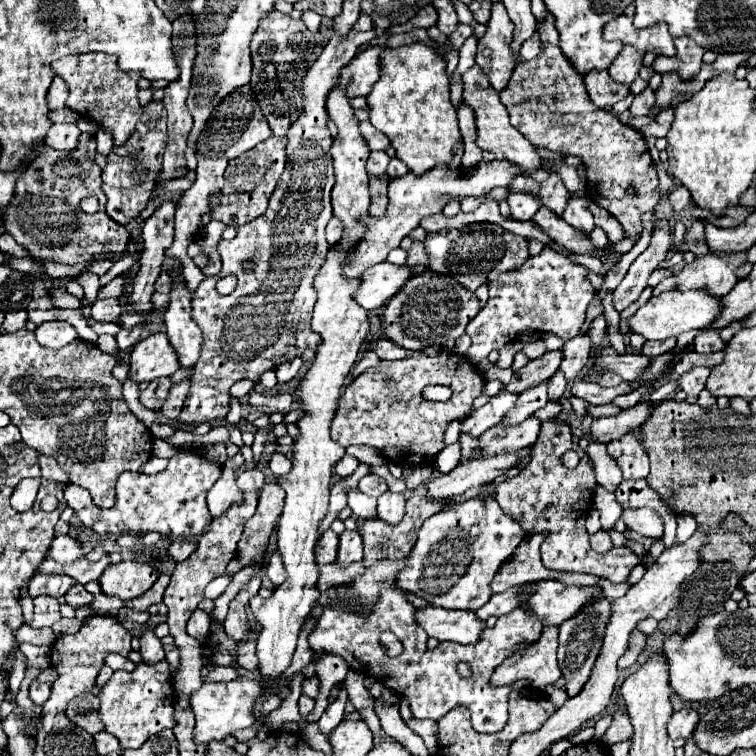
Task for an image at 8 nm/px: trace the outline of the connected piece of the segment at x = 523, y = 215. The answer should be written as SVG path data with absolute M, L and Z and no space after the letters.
M511 192L509 198L507 198L507 204L511 208L513 220L531 220L535 216L535 212L539 210L539 202L533 196L527 196L527 194Z

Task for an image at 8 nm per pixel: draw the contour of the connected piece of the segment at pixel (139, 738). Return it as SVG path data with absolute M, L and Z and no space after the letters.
M161 660L157 664L139 662L133 672L117 670L111 680L99 692L99 714L105 730L119 738L121 750L139 748L149 736L175 726L173 718L173 676L169 662Z

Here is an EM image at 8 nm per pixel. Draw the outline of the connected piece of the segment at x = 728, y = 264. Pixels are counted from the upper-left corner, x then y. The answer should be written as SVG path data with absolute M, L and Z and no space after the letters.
M709 252L697 256L675 276L677 290L707 288L715 296L725 296L737 284L737 270L747 264L747 252Z

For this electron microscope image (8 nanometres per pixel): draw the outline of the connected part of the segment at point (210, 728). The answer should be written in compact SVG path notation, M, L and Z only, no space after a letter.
M239 678L233 682L207 682L191 696L191 708L195 712L193 740L197 744L209 744L211 740L223 740L225 736L253 726L251 706L261 694L261 684L249 678Z

